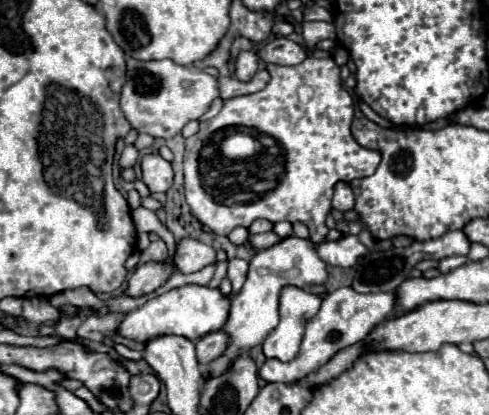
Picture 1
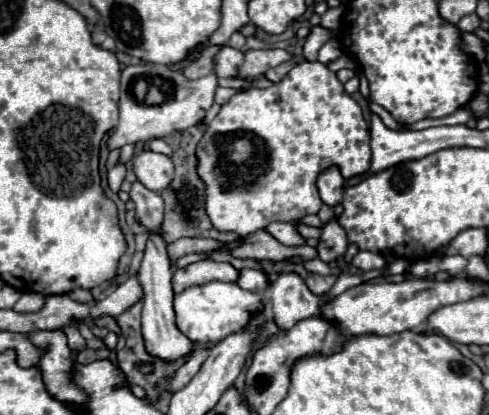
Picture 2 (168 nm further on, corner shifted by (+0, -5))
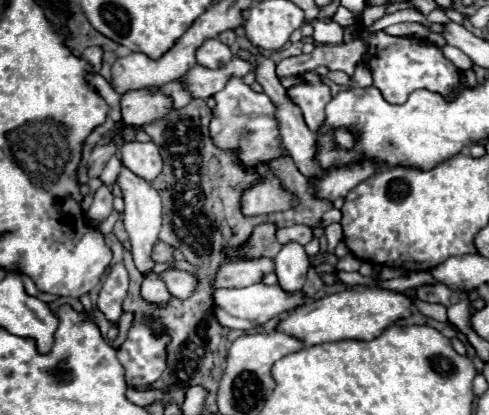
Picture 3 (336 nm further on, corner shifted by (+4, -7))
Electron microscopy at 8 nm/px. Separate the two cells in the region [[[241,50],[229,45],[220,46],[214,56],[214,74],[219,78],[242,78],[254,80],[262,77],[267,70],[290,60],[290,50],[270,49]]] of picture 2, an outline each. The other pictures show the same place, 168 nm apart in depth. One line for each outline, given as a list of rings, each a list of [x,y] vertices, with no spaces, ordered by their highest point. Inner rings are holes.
[[[222,45],[214,56],[214,74],[217,79],[236,77],[243,61],[244,50],[231,48],[229,45]]]
[[[248,47],[244,50],[244,61],[235,78],[242,78],[242,80],[258,79],[265,75],[267,70],[276,68],[276,66],[290,60],[292,55],[290,50],[264,48],[265,50],[248,50]]]

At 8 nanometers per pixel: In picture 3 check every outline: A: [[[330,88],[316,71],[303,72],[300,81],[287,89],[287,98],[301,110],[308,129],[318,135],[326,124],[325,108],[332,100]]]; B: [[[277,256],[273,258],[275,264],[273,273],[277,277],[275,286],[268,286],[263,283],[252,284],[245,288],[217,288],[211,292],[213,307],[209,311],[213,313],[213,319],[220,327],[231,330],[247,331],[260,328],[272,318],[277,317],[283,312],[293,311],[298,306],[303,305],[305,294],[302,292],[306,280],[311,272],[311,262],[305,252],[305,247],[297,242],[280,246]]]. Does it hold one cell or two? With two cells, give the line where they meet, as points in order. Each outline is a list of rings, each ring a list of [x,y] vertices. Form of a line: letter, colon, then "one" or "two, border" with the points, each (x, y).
A: one
B: two, border (277, 282), (284, 291), (301, 291)

